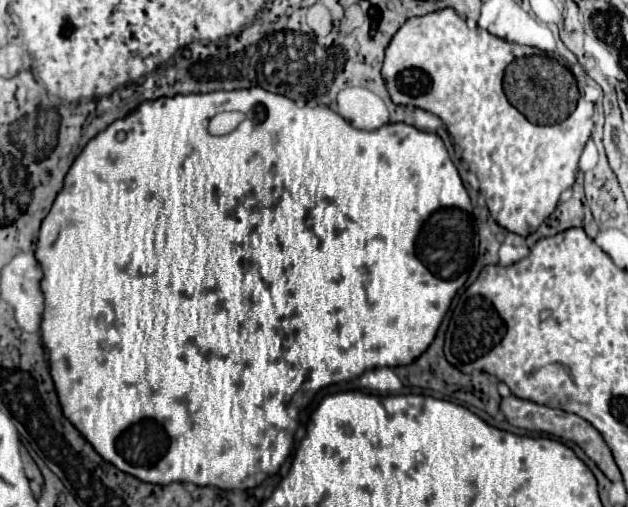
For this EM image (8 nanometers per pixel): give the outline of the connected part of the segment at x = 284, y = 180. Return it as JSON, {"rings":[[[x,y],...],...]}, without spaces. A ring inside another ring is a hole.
{"rings":[[[237,89],[237,91],[213,91],[213,93],[189,93],[189,95],[175,95],[175,97],[159,97],[155,101],[143,101],[133,115],[127,119],[117,119],[113,121],[107,129],[103,129],[97,137],[93,137],[81,155],[73,161],[65,185],[61,193],[55,197],[55,203],[51,211],[47,213],[45,221],[41,223],[39,239],[35,245],[35,259],[39,261],[43,269],[43,279],[41,279],[41,291],[45,297],[45,311],[41,319],[41,337],[43,345],[49,351],[49,371],[57,389],[57,397],[63,409],[63,415],[75,425],[75,429],[91,443],[91,447],[109,463],[113,463],[119,471],[129,473],[145,483],[195,483],[195,485],[215,485],[219,489],[228,491],[233,489],[249,490],[257,485],[261,485],[273,473],[279,471],[283,461],[287,459],[293,445],[293,433],[298,427],[299,411],[309,403],[311,397],[305,397],[309,393],[317,393],[321,387],[349,381],[353,377],[359,377],[361,373],[377,367],[399,367],[399,365],[409,365],[413,363],[433,341],[449,305],[451,299],[455,297],[457,289],[465,285],[469,271],[477,259],[477,247],[479,241],[475,237],[475,225],[473,225],[473,209],[469,195],[459,179],[459,173],[449,159],[449,153],[441,141],[439,135],[435,133],[425,133],[419,131],[407,123],[389,123],[383,125],[377,131],[363,131],[355,129],[345,121],[339,113],[335,113],[329,107],[297,107],[291,99],[269,93],[265,89]],[[223,111],[239,111],[249,115],[243,119],[243,123],[237,125],[235,131],[227,135],[211,135],[209,133],[209,121]],[[125,131],[127,137],[123,141],[117,139],[117,133]]]}

